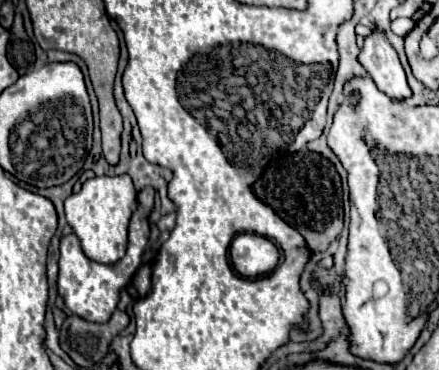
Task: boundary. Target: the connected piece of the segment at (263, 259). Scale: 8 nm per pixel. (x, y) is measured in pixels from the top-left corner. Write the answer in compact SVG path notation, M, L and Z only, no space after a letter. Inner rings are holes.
M239 233L231 241L229 253L235 271L247 279L269 275L279 263L277 245L257 233Z

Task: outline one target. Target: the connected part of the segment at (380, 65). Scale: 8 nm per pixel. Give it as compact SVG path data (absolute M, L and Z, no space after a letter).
M375 31L371 37L365 39L359 61L367 69L379 91L383 91L387 97L391 97L393 101L403 101L411 97L411 89L399 63L397 51L391 47L385 33Z

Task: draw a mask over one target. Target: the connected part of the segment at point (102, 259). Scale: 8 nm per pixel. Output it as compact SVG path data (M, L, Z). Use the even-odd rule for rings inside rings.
M129 175L87 179L79 193L65 199L65 217L81 241L83 253L97 263L117 263L125 255L127 225L135 207L137 193Z

